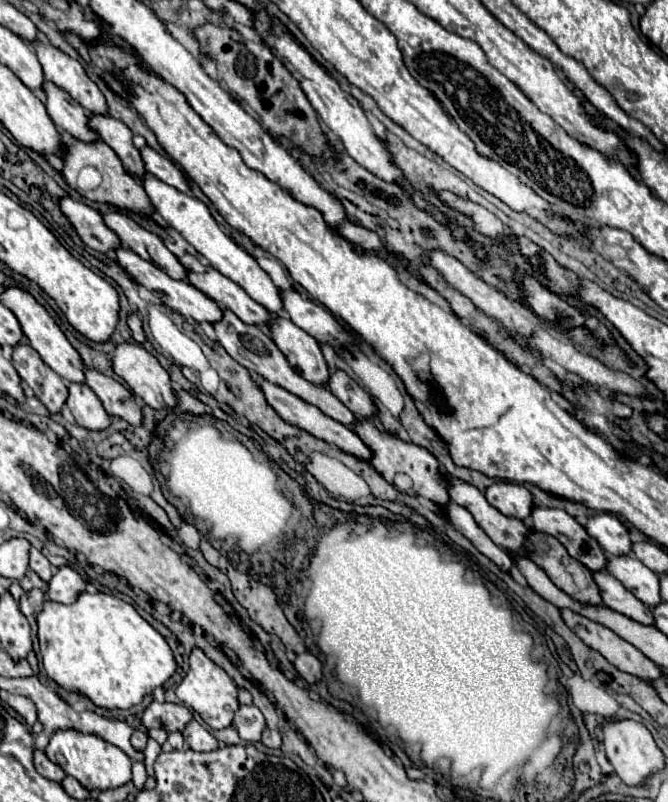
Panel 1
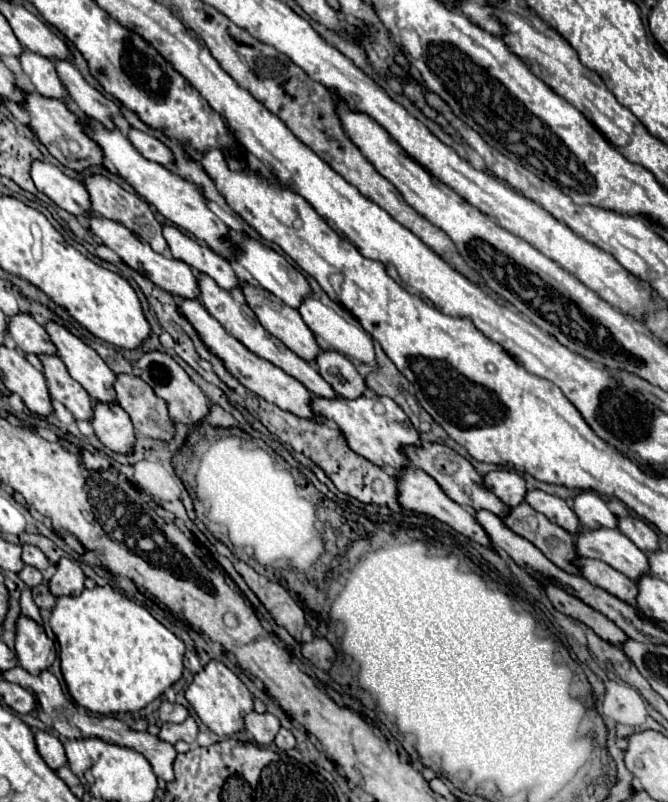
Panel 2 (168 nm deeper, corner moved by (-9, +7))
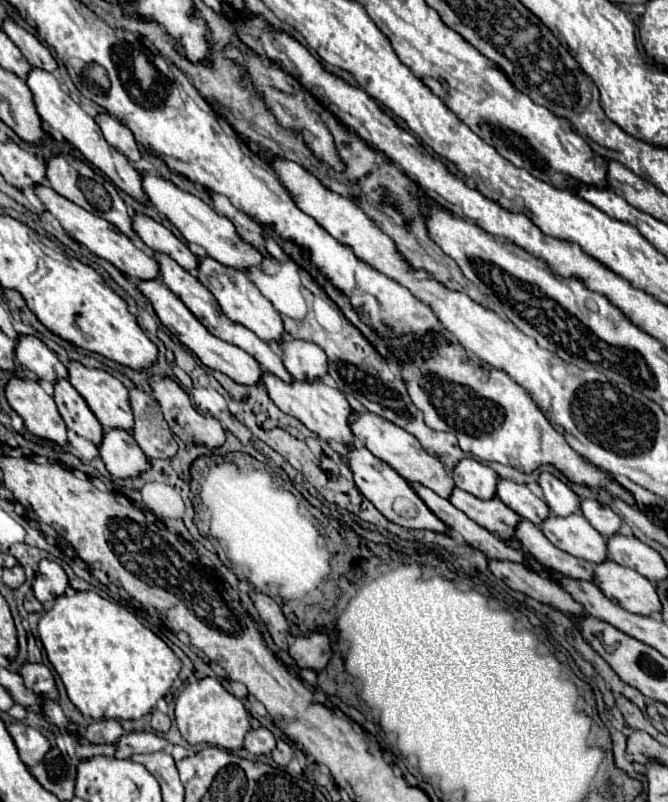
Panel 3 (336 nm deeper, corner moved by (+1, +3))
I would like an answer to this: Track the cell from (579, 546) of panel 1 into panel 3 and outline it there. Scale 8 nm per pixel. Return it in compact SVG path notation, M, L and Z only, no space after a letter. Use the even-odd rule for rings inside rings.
M500 478L498 486L496 486L496 496L510 510L514 510L522 518L528 518L536 526L540 526L540 522L550 514L550 510L546 508L546 502L540 500L538 496L534 496L524 484L516 484L512 480Z

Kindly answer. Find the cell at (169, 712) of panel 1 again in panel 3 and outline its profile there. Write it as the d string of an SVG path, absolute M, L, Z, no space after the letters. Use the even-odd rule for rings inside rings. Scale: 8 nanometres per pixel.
M154 710L152 712L152 722L150 722L150 726L156 730L156 732L160 732L160 734L164 734L164 732L168 732L170 730L170 718L166 716L166 714L162 714L162 712L158 712L158 710Z

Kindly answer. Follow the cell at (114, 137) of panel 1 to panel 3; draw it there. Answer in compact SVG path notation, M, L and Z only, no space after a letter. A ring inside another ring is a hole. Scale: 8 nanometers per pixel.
M4 20L2 22L2 32L20 48L24 58L34 64L36 68L46 68L46 70L56 70L56 60L50 56L48 48L38 42L38 38L24 28L20 28L14 20Z

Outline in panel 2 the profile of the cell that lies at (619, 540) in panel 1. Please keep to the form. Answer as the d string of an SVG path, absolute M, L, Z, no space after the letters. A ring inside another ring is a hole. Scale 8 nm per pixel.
M580 492L574 498L574 512L580 518L582 526L588 530L596 528L618 528L618 518L616 514L610 512L606 502L596 494L596 492Z

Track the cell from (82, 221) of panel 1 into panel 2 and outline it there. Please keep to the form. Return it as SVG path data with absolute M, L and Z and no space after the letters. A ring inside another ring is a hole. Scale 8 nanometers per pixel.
M32 162L32 180L40 192L44 192L66 212L78 218L96 216L86 186L74 178L68 178L58 166L50 162Z

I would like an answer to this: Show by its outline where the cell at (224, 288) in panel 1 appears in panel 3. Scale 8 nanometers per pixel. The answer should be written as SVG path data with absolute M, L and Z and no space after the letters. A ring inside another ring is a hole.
M134 214L132 218L132 230L136 232L136 236L154 252L162 252L166 256L170 256L172 260L176 260L184 270L190 270L192 274L198 268L198 258L186 248L186 244L182 244L168 228L164 228L160 222L152 220L146 214Z

